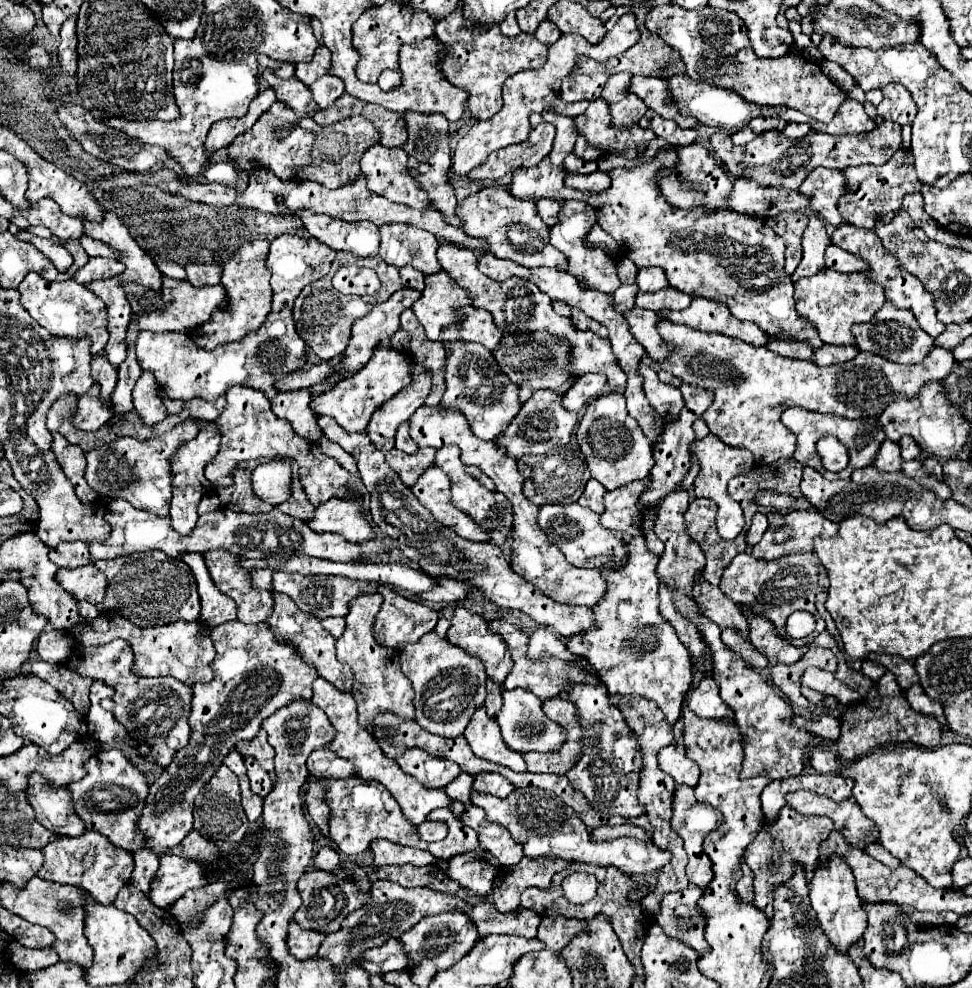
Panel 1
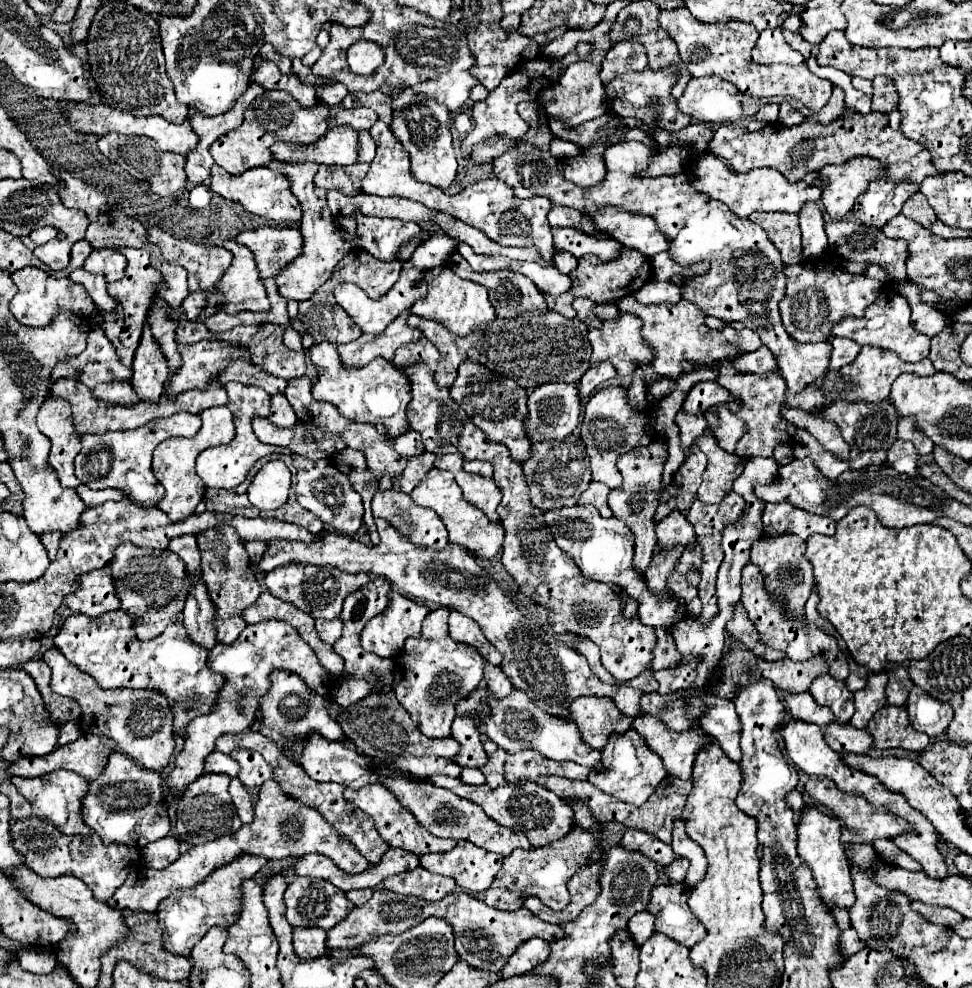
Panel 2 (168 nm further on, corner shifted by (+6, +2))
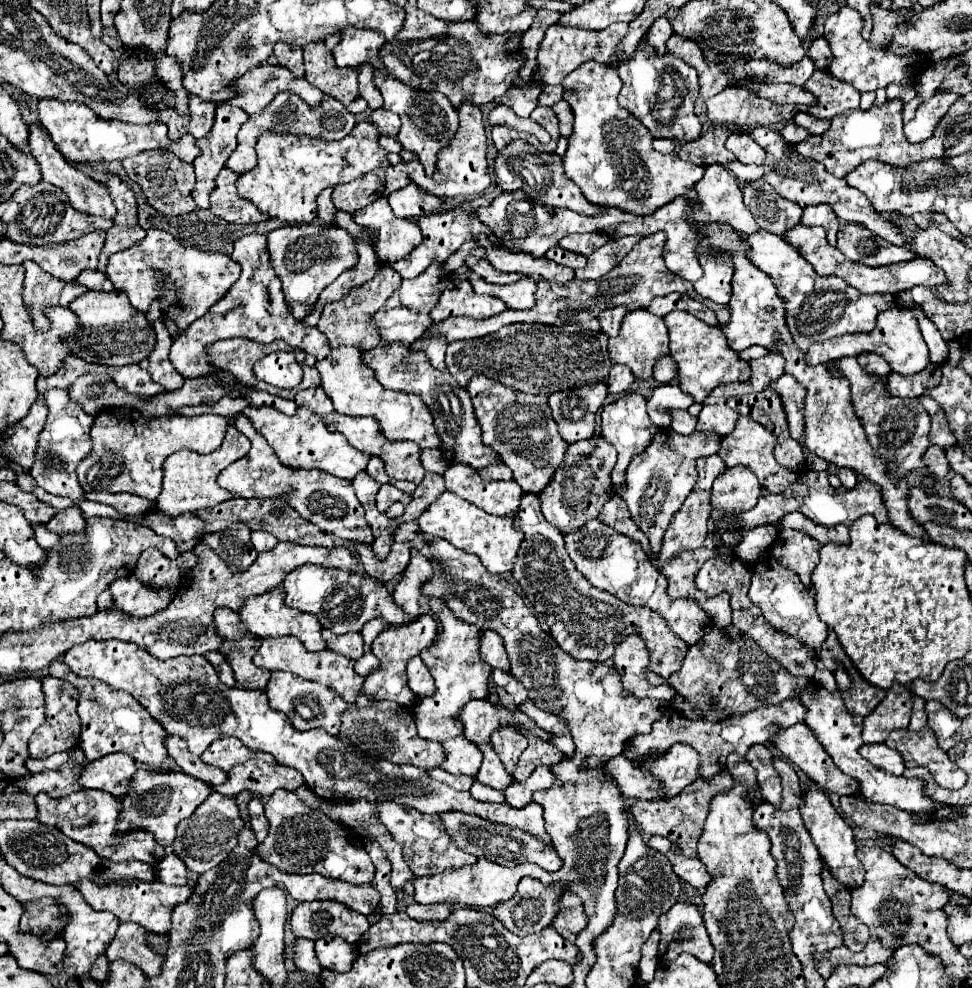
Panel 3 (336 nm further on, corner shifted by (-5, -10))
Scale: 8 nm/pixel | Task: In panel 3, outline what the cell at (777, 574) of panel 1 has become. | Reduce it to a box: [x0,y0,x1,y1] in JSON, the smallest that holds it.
[773,528,821,588]

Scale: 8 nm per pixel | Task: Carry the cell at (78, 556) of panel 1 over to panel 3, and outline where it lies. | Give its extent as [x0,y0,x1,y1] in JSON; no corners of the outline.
[33,524,59,550]

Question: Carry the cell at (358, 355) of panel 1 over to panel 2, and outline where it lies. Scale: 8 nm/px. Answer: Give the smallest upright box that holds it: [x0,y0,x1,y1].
[334,262,426,334]

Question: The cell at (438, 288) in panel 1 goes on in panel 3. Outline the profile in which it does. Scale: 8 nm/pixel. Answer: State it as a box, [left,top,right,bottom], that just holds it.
[431,278,505,322]

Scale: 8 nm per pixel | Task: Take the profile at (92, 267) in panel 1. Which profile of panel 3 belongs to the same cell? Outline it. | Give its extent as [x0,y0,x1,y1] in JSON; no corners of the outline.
[107,228,241,336]

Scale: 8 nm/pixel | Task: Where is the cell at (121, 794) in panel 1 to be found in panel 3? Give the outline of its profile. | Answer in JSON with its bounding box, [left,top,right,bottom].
[119,768,211,846]

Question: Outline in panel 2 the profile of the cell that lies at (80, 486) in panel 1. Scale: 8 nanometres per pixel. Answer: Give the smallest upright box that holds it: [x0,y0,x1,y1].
[38,398,80,488]

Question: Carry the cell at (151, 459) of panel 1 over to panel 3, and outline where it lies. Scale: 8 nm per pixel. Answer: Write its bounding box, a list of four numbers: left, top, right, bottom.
[77,408,225,500]

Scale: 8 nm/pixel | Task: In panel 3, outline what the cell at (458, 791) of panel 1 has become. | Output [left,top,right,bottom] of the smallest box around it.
[469,782,505,802]

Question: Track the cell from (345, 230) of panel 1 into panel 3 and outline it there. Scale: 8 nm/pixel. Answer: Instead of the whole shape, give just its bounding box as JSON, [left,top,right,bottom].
[239,122,389,224]

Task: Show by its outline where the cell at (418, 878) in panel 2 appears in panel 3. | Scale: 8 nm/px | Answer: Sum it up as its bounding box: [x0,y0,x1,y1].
[407,904,451,922]

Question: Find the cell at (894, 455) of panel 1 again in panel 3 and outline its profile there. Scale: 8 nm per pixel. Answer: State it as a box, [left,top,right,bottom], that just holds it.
[923,446,951,478]

